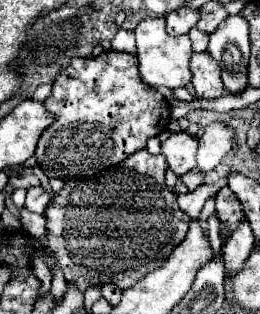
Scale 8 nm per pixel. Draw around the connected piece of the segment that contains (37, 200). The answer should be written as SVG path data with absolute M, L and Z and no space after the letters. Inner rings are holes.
M33 186L33 188L27 188L27 198L25 198L25 208L29 212L35 212L35 214L43 214L45 208L49 204L49 194L41 188L41 186Z

